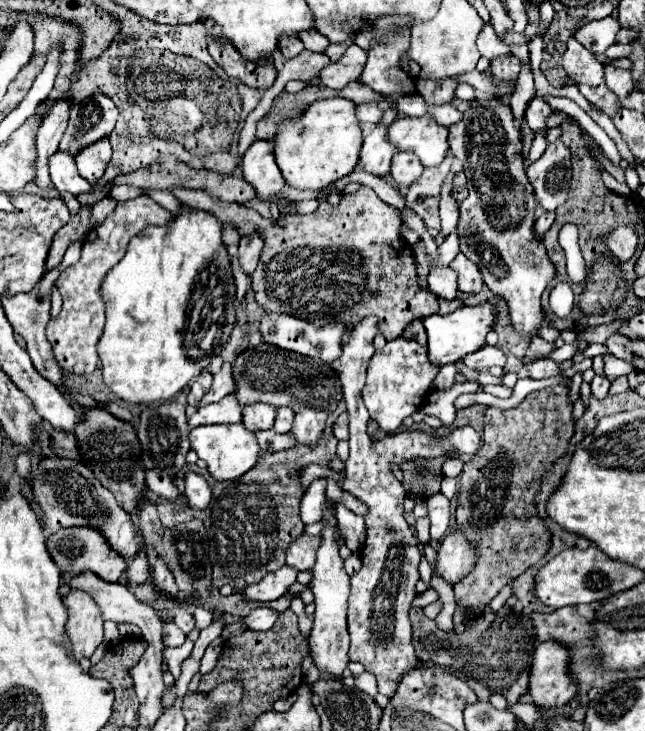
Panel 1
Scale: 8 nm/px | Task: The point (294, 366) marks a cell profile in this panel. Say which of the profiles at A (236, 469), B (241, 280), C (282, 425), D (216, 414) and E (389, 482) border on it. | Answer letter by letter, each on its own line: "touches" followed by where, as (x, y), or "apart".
A: touches (247, 428)
B: apart
C: touches (294, 416)
D: touches (240, 404)
E: touches (340, 383)

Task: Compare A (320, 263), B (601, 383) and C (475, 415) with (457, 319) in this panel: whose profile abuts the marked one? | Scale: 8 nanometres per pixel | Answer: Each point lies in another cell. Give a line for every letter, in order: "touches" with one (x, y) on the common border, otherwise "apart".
A: touches (429, 315)
B: apart
C: apart

